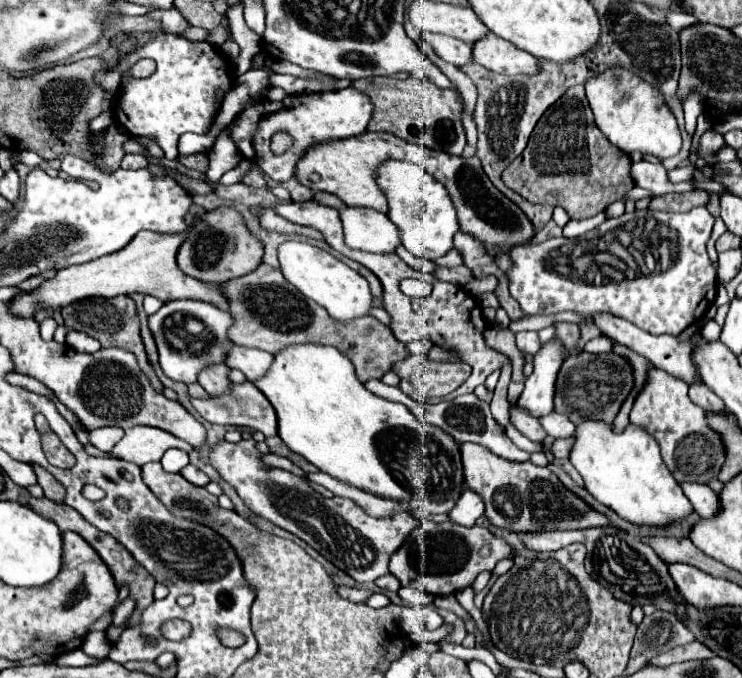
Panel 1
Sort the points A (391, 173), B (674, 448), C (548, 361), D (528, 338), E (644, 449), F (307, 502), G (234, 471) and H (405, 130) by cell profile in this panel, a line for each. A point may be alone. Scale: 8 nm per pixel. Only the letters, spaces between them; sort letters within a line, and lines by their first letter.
A
B
C
D
E
F G
H

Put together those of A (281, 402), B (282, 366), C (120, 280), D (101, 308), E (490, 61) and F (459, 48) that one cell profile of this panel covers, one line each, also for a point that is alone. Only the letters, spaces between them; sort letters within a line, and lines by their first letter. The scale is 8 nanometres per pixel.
A B
C
D
E
F

